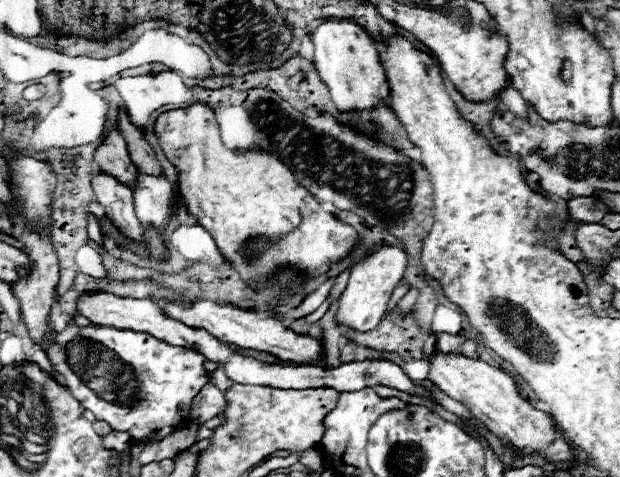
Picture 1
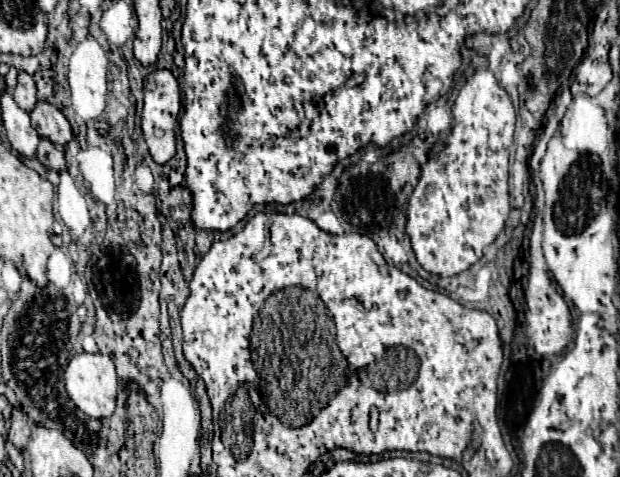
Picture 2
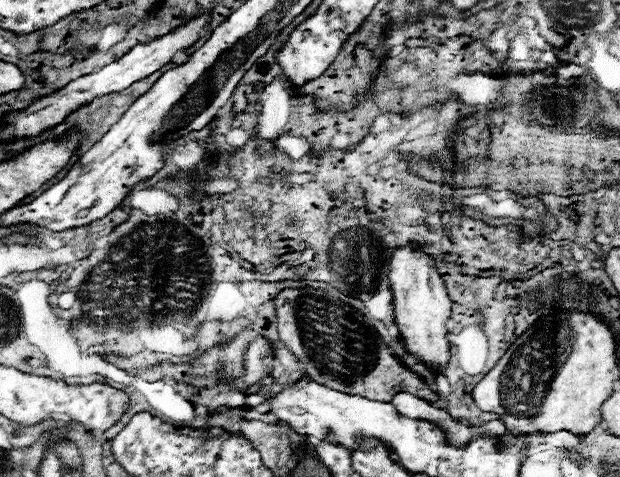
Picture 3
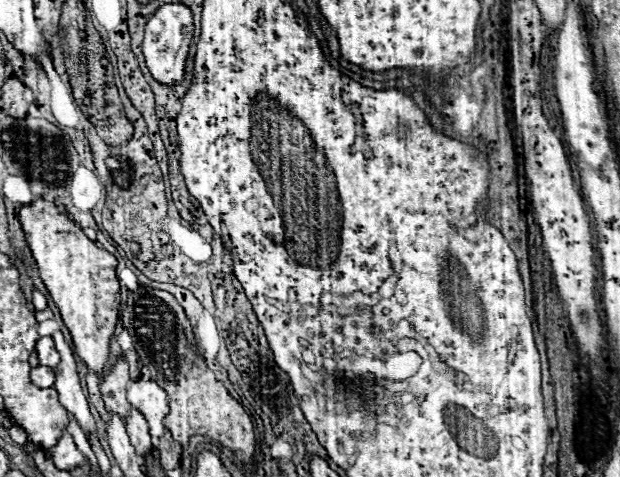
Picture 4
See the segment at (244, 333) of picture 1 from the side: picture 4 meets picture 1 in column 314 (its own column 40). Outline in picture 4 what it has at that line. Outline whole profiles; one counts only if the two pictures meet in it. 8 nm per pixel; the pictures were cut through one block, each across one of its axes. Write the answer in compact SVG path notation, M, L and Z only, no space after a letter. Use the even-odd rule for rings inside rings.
M44 336L44 338L38 340L36 352L38 352L38 358L40 358L42 366L48 366L48 368L56 368L58 366L60 356L58 356L58 352L54 348L54 340L50 336Z

